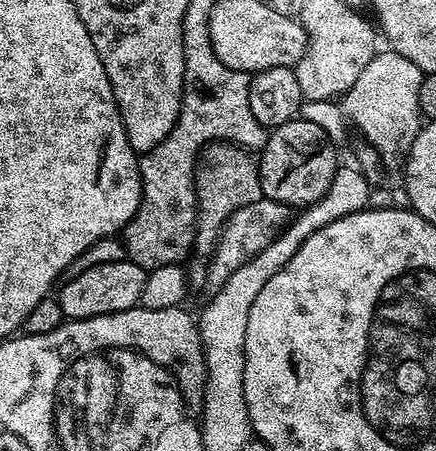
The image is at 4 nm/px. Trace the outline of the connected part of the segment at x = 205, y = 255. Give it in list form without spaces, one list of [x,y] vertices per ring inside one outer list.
[[[212,143],[205,148],[199,169],[194,175],[194,182],[197,186],[197,230],[193,241],[193,253],[185,270],[188,289],[193,292],[206,289],[208,285],[209,264],[227,220],[239,208],[264,197],[260,167],[256,159],[241,147],[234,147],[228,143]]]

